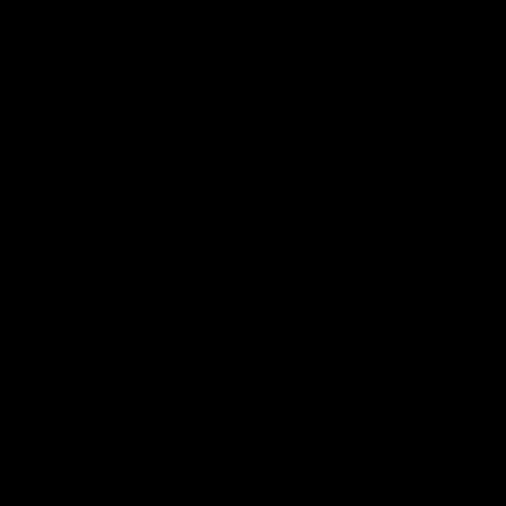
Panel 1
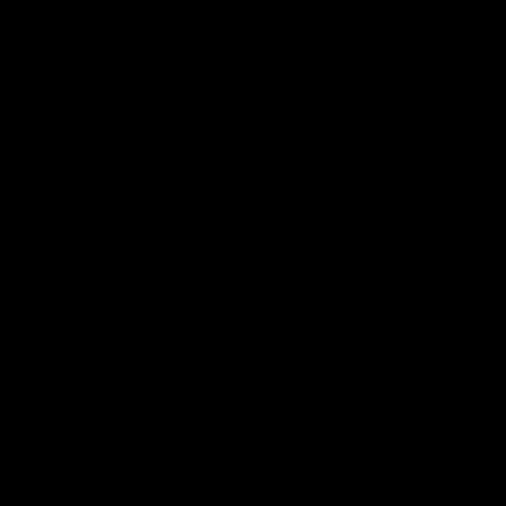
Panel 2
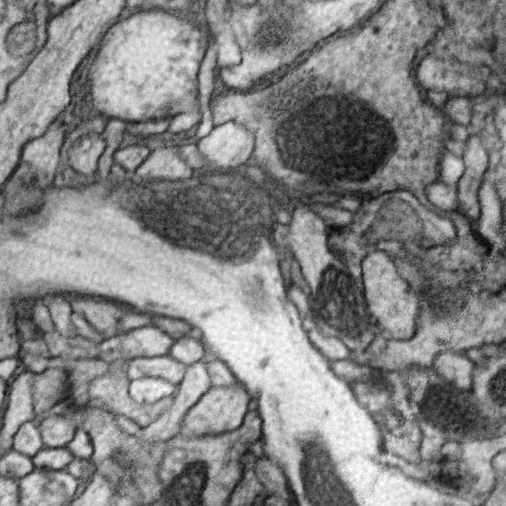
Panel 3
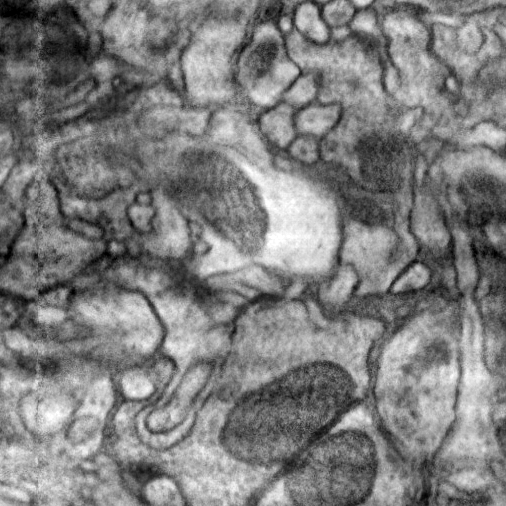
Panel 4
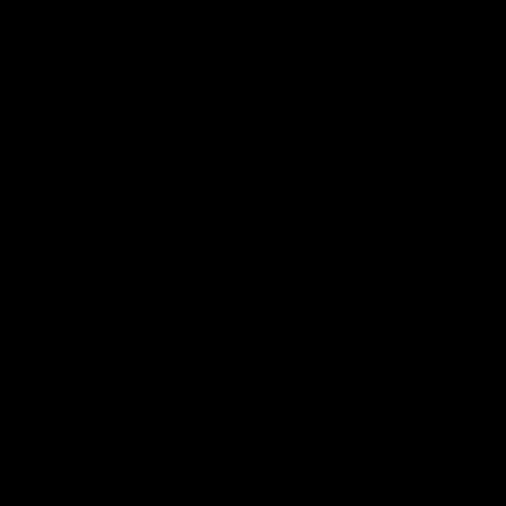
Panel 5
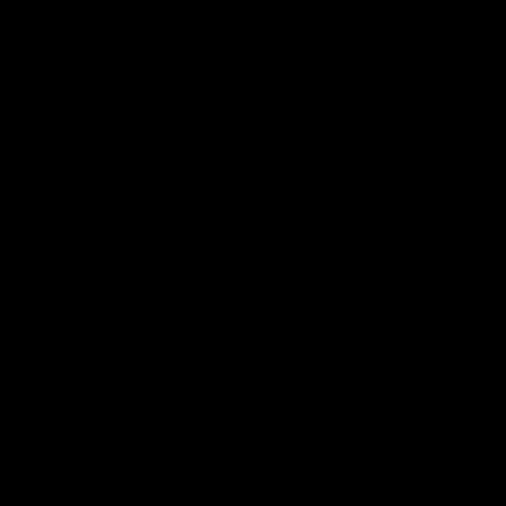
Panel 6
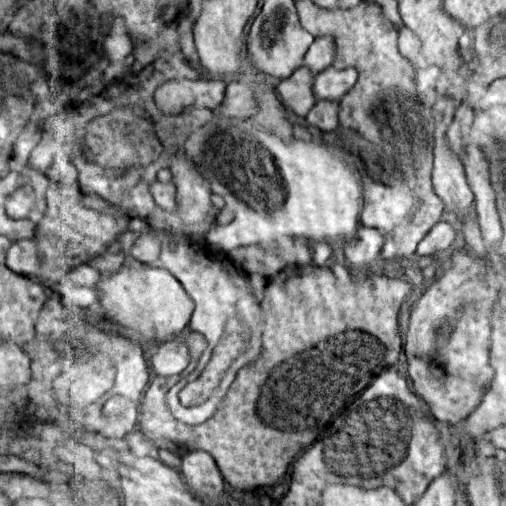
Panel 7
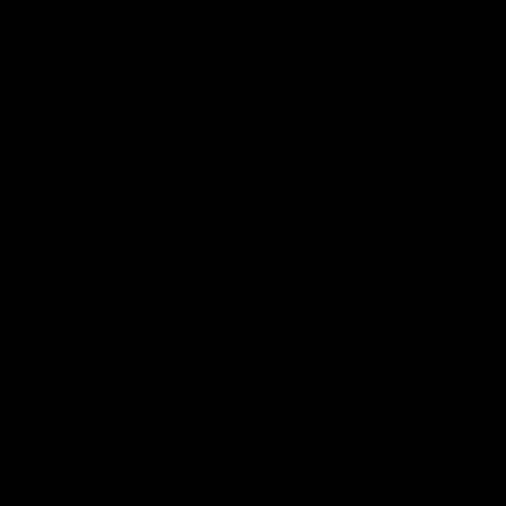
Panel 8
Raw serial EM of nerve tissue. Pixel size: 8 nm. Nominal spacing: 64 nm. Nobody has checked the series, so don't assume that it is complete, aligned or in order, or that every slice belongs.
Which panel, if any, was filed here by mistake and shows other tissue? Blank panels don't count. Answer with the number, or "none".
none

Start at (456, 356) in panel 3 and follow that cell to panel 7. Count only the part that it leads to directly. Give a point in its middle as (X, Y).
(18, 202)

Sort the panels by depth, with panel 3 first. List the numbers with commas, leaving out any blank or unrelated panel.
3, 4, 7

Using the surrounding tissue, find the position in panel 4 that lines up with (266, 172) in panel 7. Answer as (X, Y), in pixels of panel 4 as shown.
(245, 202)

